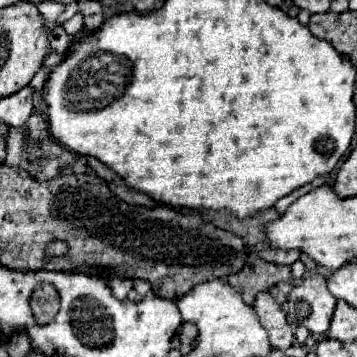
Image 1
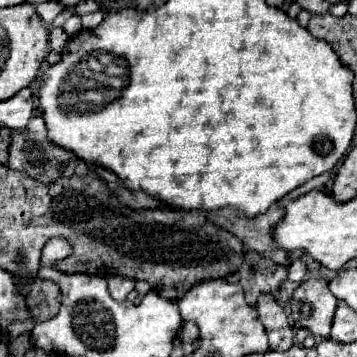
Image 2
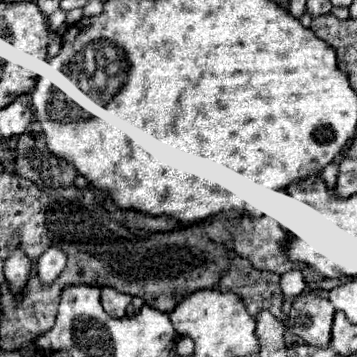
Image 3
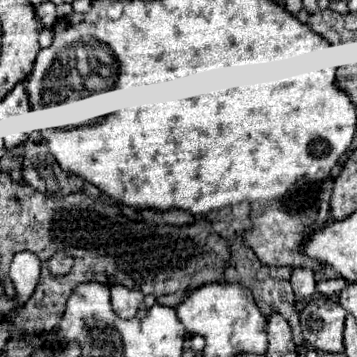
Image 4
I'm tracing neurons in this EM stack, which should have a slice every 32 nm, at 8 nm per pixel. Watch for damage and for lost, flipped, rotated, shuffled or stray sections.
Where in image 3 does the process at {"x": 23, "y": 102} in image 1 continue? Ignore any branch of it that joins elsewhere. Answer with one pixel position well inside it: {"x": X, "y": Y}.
{"x": 13, "y": 121}

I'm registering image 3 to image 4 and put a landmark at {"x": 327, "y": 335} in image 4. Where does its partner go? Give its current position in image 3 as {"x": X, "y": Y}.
{"x": 317, "y": 330}

